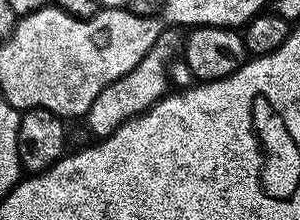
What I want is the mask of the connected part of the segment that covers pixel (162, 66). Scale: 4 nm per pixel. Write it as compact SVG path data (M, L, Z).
M162 28L155 47L151 47L151 51L147 51L147 55L143 55L143 59L139 59L139 63L135 63L131 71L127 71L127 75L115 79L115 83L107 83L107 87L103 87L99 95L95 95L95 103L91 103L83 118L84 124L89 124L90 131L94 133L92 135L94 138L110 137L124 121L139 116L143 111L150 109L156 101L166 96L170 88L168 87L169 60L172 59L173 52L176 49L178 52L182 45L182 34L176 28Z

